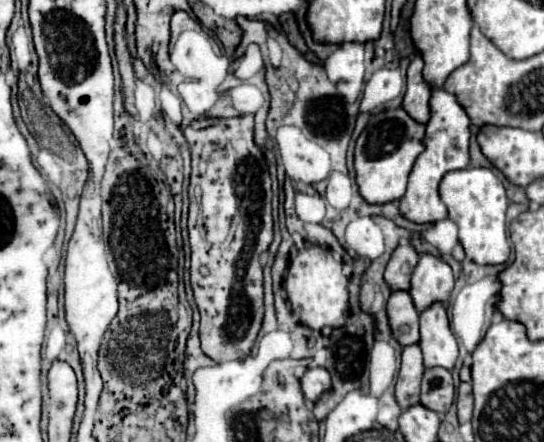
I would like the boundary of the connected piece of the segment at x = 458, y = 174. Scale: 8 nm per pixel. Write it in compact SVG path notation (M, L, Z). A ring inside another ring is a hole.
M468 166L464 170L448 172L440 184L440 198L448 208L448 218L458 226L458 238L466 250L468 260L472 260L476 264L504 264L508 260L508 256L510 256L510 244L506 240L508 198L506 198L506 190L504 190L500 178L492 170Z

